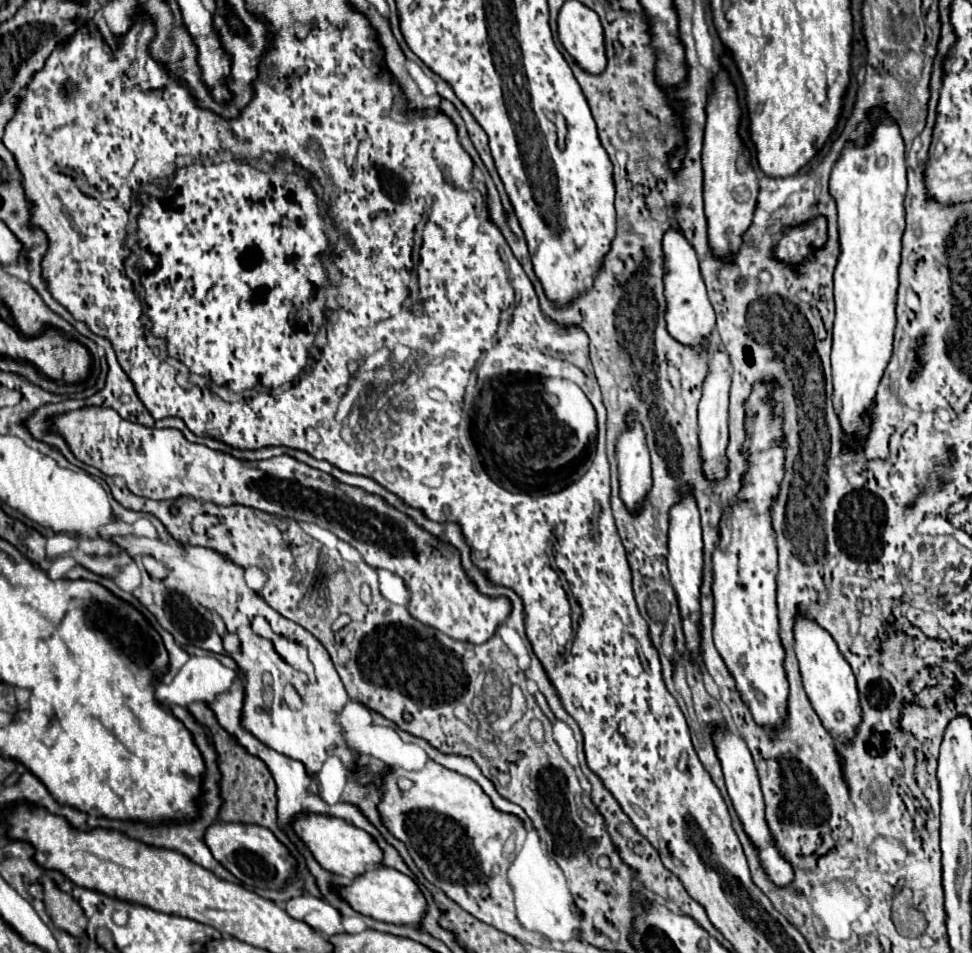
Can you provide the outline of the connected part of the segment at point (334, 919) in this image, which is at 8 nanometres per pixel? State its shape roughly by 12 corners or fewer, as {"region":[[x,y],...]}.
{"region":[[314,896],[290,898],[286,912],[322,936],[344,932],[338,910]]}

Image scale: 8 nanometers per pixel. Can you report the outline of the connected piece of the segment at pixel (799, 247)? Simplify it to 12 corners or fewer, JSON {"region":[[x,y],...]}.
{"region":[[826,220],[788,228],[776,258],[802,262],[826,242]]}

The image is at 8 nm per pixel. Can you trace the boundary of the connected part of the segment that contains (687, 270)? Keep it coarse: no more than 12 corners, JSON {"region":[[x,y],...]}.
{"region":[[678,230],[664,248],[666,324],[674,340],[714,334],[694,248]]}

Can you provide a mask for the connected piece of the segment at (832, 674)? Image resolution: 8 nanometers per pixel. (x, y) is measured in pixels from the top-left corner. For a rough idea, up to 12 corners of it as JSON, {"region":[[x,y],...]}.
{"region":[[798,616],[804,690],[836,744],[852,742],[860,700],[832,636]]}

